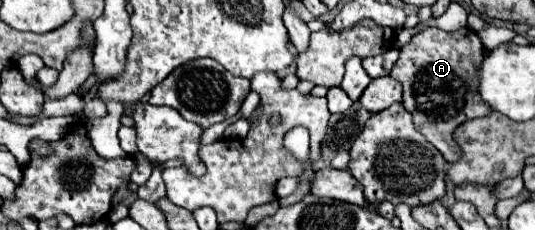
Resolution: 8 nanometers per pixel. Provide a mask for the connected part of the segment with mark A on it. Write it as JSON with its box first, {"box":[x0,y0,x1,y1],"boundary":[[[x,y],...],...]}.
{"box":[391,27,491,163],"boundary":[[[425,27],[401,49],[391,71],[391,77],[402,84],[403,105],[413,115],[417,131],[441,151],[447,163],[455,163],[461,157],[453,131],[467,119],[491,115],[491,107],[479,97],[479,61],[483,61],[483,43],[469,27],[453,33]]]}

